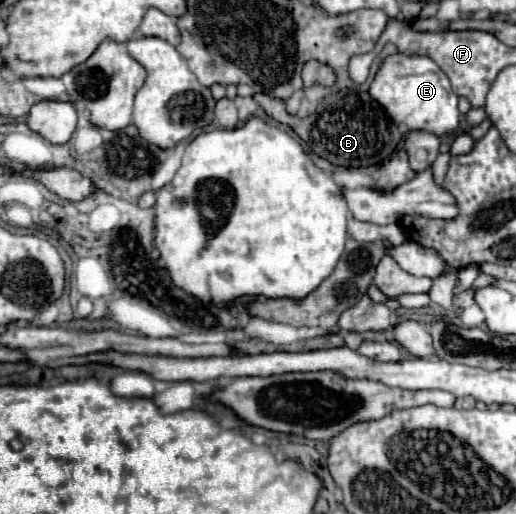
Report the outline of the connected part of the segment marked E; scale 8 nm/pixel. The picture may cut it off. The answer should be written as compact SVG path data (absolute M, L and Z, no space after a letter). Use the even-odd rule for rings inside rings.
M392 55L384 59L376 79L370 85L370 95L388 111L394 123L408 125L410 131L428 131L438 137L450 137L460 125L458 97L452 93L444 71L424 55Z

